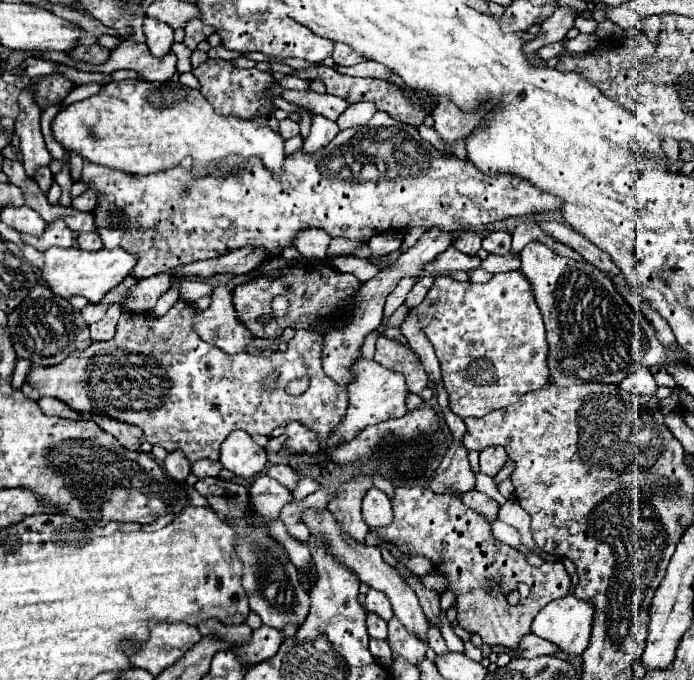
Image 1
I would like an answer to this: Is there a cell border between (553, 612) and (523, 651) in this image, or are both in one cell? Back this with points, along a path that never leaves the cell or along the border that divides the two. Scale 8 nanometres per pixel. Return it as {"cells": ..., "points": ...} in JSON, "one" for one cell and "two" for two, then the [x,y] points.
{"cells":"two","points":[[531,632],[553,643],[559,649],[560,654]]}

